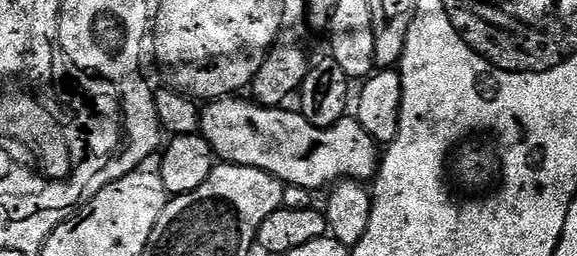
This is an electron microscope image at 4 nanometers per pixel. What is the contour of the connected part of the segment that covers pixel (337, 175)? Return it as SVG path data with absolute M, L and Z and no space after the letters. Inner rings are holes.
M245 96L214 98L200 107L201 137L211 144L214 155L222 163L230 162L236 166L259 168L271 176L275 176L286 186L298 186L310 192L324 191L330 184L342 180L352 180L362 184L368 183L379 169L379 146L371 135L366 132L356 117L346 116L327 129L313 126L296 109L279 106L261 106Z

